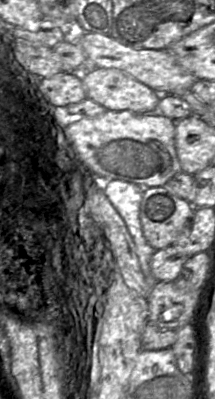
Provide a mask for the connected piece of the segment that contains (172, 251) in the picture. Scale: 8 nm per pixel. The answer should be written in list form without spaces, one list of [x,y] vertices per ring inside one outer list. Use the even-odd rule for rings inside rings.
[[[175,245],[156,250],[150,260],[151,275],[155,281],[174,282],[189,258]]]

